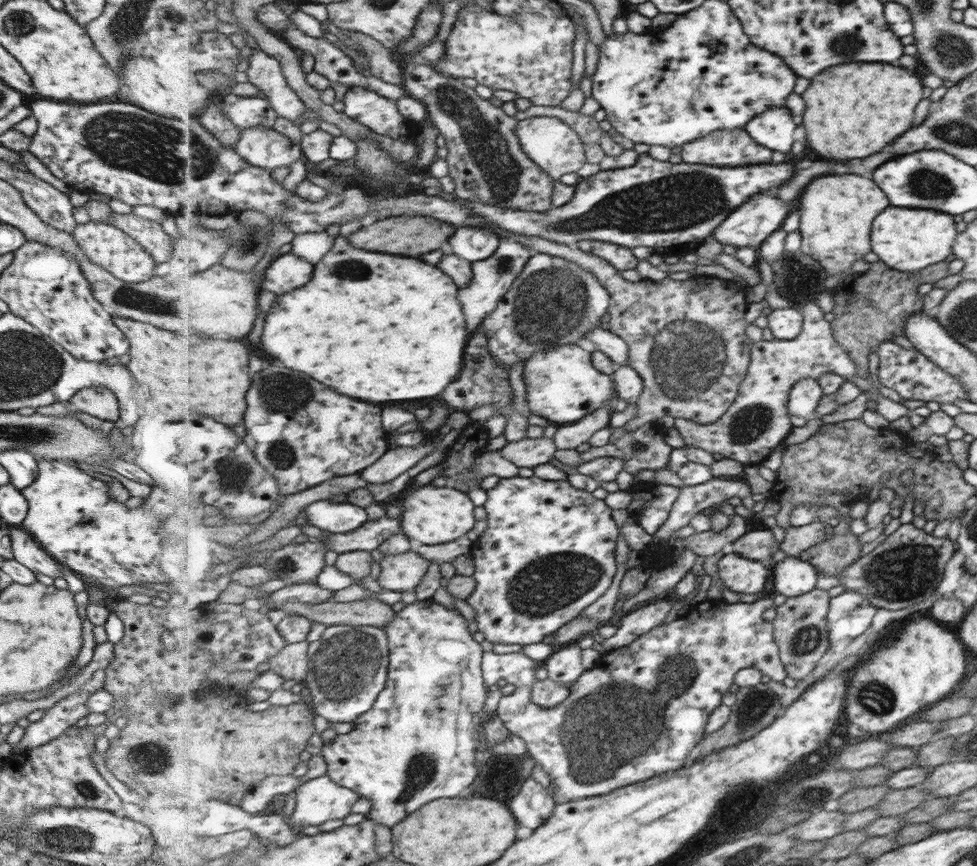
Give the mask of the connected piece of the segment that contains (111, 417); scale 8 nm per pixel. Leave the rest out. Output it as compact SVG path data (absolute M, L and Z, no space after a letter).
M87 387L78 390L68 402L76 410L99 420L115 422L118 419L117 398L108 388Z

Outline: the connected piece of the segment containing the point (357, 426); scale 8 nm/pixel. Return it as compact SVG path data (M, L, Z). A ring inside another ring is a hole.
M271 366L255 374L247 402L249 408L243 422L246 435L242 439L278 480L284 496L303 492L337 476L361 473L389 451L379 406L337 394L303 372Z

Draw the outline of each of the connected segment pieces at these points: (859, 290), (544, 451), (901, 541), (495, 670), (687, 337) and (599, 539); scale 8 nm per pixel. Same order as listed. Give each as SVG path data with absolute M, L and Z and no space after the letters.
M944 261L929 264L914 274L891 270L883 262L873 262L863 274L847 274L843 282L834 288L836 307L832 327L839 345L847 350L847 356L854 361L855 374L866 376L867 356L877 350L879 343L893 341L893 336L904 335L906 318L922 310L921 298L917 296L916 288L920 284L931 285L941 278L945 278L948 263Z
M526 438L515 442L507 442L500 452L511 462L521 468L531 468L549 463L557 452L553 438Z
M910 523L899 527L885 537L873 550L858 557L840 576L846 591L858 592L865 596L875 608L901 610L923 602L933 594L945 568L945 563L955 551L955 545L947 536L936 538L931 533L913 527Z
M760 598L758 601L753 601L752 603L734 603L729 604L726 603L725 600L722 599L715 599L715 600L705 600L698 603L696 606L691 607L688 614L681 617L681 618L675 618L668 624L661 624L657 628L654 628L651 630L651 632L648 632L647 634L639 636L637 640L634 640L631 644L628 644L627 646L613 649L612 651L605 652L604 654L599 656L599 659L595 662L595 665L591 669L587 669L577 680L575 683L575 686L573 686L573 692L571 692L571 696L569 698L565 699L563 703L559 703L556 707L546 709L542 706L539 706L538 704L535 704L532 700L532 690L537 682L535 679L535 672L537 672L537 662L535 662L535 659L532 659L530 656L527 656L522 650L517 653L509 653L509 654L495 654L495 651L491 652L484 652L484 659L482 662L482 669L483 674L485 676L486 685L487 688L493 685L496 685L499 680L506 680L507 684L513 684L515 687L517 687L517 690L514 694L511 694L511 696L502 696L502 698L499 700L498 708L495 710L497 712L497 718L501 719L505 726L511 731L514 732L517 736L520 736L523 740L526 740L526 743L529 746L529 752L533 755L533 759L540 764L542 767L542 770L549 775L549 778L551 780L551 787L552 791L551 794L555 796L555 800L573 800L573 798L589 798L589 796L601 796L601 794L609 794L609 792L613 792L613 790L617 790L617 788L623 788L623 786L629 786L629 784L637 784L637 782L643 782L643 780L649 780L649 778L655 778L655 776L661 776L661 774L665 774L665 772L673 772L673 770L679 770L679 768L683 768L683 764L687 762L687 756L693 752L693 748L703 740L703 736L705 736L705 730L707 730L707 724L709 722L711 713L719 706L721 705L721 700L723 700L723 694L729 693L729 688L735 684L735 675L740 670L743 670L744 668L756 668L759 669L763 674L767 675L771 681L781 682L784 683L786 678L788 677L788 672L786 671L786 665L783 664L782 657L780 656L780 650L778 647L778 644L775 640L775 625L773 625L773 622L769 622L769 620L765 620L765 610L769 610L769 608L774 608L776 611L778 610L777 607L775 607L775 602L773 602L773 599L763 599Z
M485 225L501 239L522 242L536 253L570 260L599 279L612 294L609 329L618 334L631 349L629 367L643 376L643 398L639 414L625 426L634 431L661 416L672 416L713 424L735 402L742 382L750 370L752 338L746 333L745 312L749 302L743 283L725 280L720 273L703 273L684 281L665 277L660 281L631 282L603 257L574 249L538 236L525 236Z
M516 476L513 478L501 479L495 488L487 491L487 500L483 504L487 512L488 525L482 535L474 542L471 553L473 554L476 572L474 578L477 580L477 588L471 596L468 596L467 603L476 612L478 630L481 631L487 640L497 644L527 645L543 642L547 634L557 633L558 630L569 622L577 619L579 614L591 606L597 598L601 598L609 586L613 584L613 578L617 574L617 538L619 538L620 527L613 520L613 510L605 504L604 499L595 498L593 494L574 488L568 481L552 481L532 477Z

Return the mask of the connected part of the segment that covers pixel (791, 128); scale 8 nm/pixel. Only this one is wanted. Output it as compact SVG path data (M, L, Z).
M771 108L769 112L758 114L745 130L755 136L755 140L771 150L789 152L795 138L797 124L793 122L789 108Z

